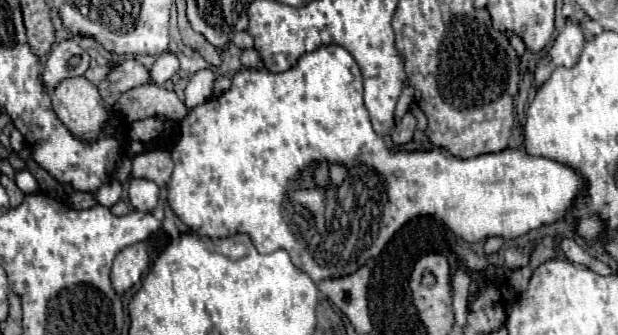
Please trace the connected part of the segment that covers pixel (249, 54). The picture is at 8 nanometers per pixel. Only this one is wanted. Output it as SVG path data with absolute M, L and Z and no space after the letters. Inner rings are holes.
M244 50L244 52L242 52L242 64L244 64L246 68L256 68L256 70L262 70L262 68L264 68L262 56L260 56L256 50Z

